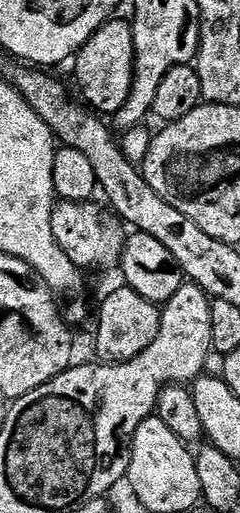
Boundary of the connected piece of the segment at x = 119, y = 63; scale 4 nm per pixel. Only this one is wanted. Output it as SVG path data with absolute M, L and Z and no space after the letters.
M111 18L102 24L72 60L74 80L82 91L81 99L98 114L113 114L122 109L128 100L134 77L134 30L129 19L118 19Z

